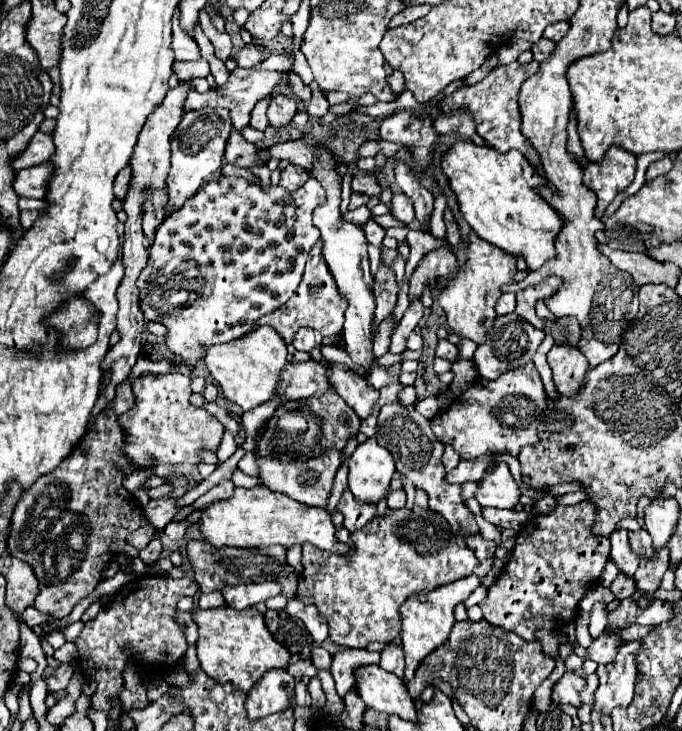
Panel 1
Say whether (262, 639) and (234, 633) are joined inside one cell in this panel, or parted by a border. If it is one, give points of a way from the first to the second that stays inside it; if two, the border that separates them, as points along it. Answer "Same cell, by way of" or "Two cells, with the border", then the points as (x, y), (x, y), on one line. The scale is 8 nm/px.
Same cell, by way of (248, 635)

